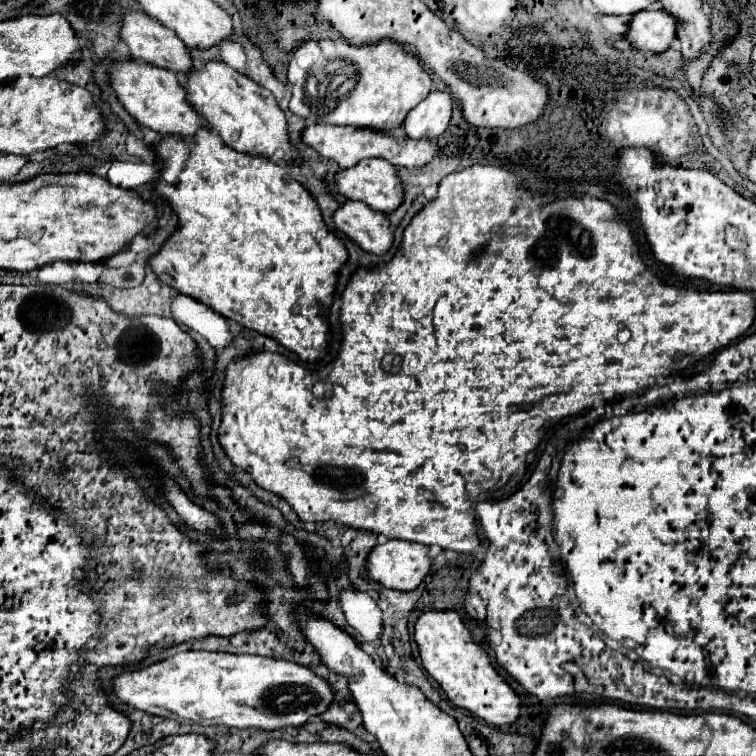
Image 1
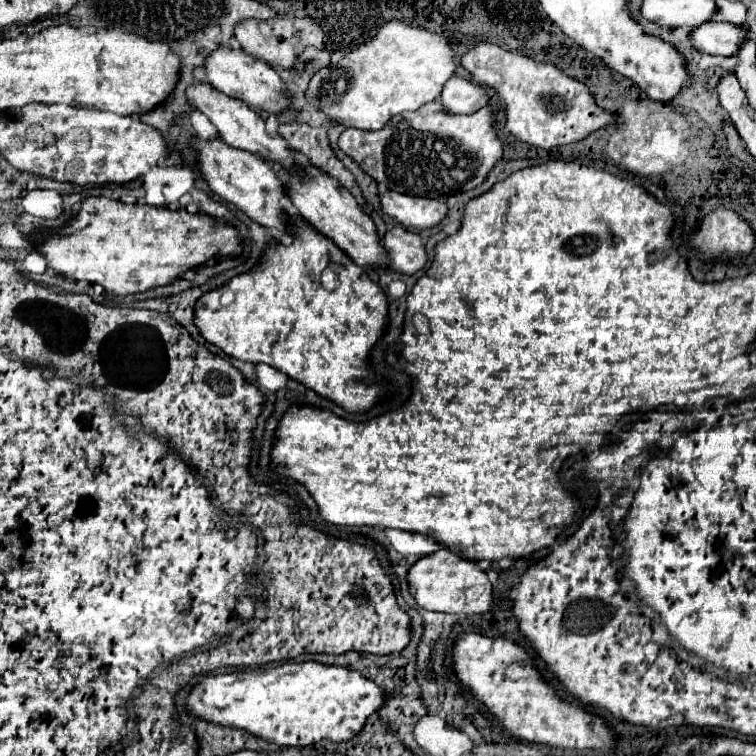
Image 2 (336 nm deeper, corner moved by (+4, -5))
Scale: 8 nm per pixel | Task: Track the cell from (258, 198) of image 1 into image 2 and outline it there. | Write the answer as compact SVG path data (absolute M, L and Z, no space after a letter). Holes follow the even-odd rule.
M294 225L294 233L290 235L294 237L292 245L278 243L268 247L260 267L230 279L230 283L222 289L206 293L198 303L200 307L196 307L194 323L200 335L208 343L220 347L228 357L254 365L270 365L304 387L316 391L320 397L340 405L348 413L366 413L378 401L376 389L368 387L374 377L370 353L388 325L388 297L362 267L354 265L346 253L342 253L330 239L316 233L310 225L302 229ZM324 269L334 271L340 279L340 285L334 291L324 289L320 283Z

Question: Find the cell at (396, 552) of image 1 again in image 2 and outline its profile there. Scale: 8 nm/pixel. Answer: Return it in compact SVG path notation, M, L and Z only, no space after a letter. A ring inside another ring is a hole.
M448 549L436 551L428 557L422 557L418 563L414 563L408 573L408 583L412 589L416 589L414 597L418 605L428 611L458 613L458 615L484 615L492 611L494 607L492 583L486 571L482 571L476 561L454 555Z

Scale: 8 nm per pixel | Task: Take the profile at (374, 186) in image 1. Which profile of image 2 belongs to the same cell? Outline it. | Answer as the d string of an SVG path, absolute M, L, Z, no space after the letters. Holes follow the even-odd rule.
M386 191L380 195L382 209L392 219L402 223L404 227L416 229L430 229L436 227L446 215L446 203L428 197L410 197L396 191Z

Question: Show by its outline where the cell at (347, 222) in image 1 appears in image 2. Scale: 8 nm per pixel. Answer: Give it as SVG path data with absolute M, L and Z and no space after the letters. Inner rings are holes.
M398 225L386 233L382 243L390 253L390 267L396 273L414 275L416 271L424 269L428 255L424 249L424 241L418 233L412 233Z

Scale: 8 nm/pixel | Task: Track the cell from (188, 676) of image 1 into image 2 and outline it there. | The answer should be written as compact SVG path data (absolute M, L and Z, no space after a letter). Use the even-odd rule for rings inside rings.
M314 661L284 663L268 671L234 671L204 677L188 697L188 711L200 719L232 725L276 745L314 745L322 739L348 741L380 711L386 691L360 671Z

